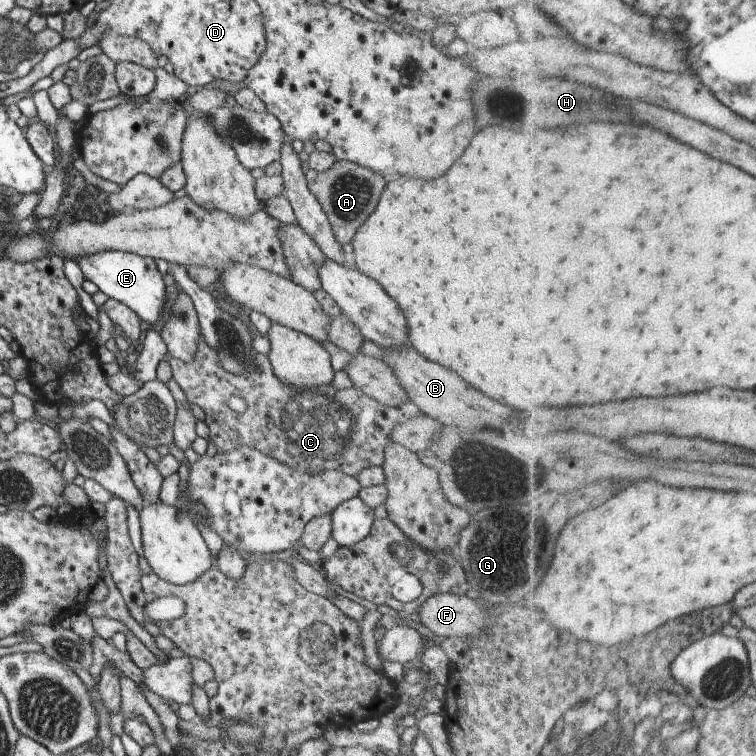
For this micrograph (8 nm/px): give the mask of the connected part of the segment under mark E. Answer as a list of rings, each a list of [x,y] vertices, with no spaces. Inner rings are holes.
[[[103,251],[79,256],[75,262],[81,269],[84,280],[95,284],[108,298],[125,304],[141,321],[153,324],[161,320],[165,284],[153,258],[141,257],[126,251]]]

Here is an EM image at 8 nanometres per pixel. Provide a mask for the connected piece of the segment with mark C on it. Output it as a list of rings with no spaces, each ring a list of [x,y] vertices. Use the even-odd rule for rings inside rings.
[[[201,335],[197,340],[196,348],[191,362],[169,359],[168,363],[172,378],[186,397],[187,403],[197,405],[205,413],[203,422],[209,429],[208,440],[214,443],[217,452],[227,452],[227,450],[239,448],[239,446],[249,446],[299,472],[314,474],[325,470],[335,470],[353,476],[357,475],[359,470],[369,466],[381,467],[383,448],[386,447],[387,436],[389,436],[391,428],[394,428],[395,424],[399,424],[399,422],[421,415],[419,408],[410,401],[399,404],[399,406],[389,407],[375,402],[353,387],[335,391],[329,384],[327,388],[303,390],[281,384],[271,372],[268,357],[256,352],[252,358],[255,360],[255,366],[251,366],[243,374],[229,374],[227,370],[223,372],[221,364],[217,362],[219,360],[217,354],[211,352],[211,348],[207,348]],[[233,398],[243,402],[241,412],[231,408],[229,402]]]

